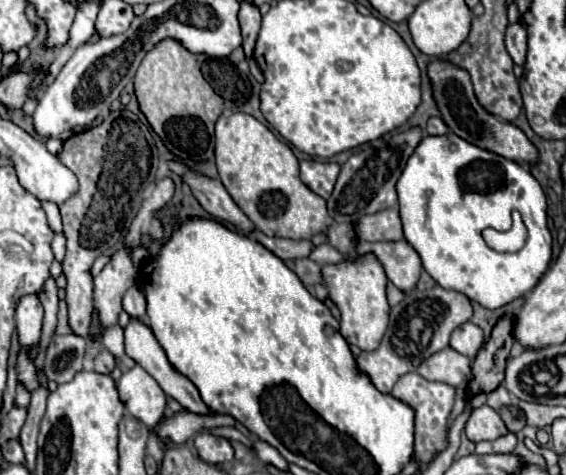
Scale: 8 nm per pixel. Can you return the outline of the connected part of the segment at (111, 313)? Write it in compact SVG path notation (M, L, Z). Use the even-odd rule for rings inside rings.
M125 249L117 251L105 269L95 277L93 305L97 309L97 319L101 325L101 335L105 329L119 323L119 313L123 311L121 299L129 287L137 281L137 273Z

